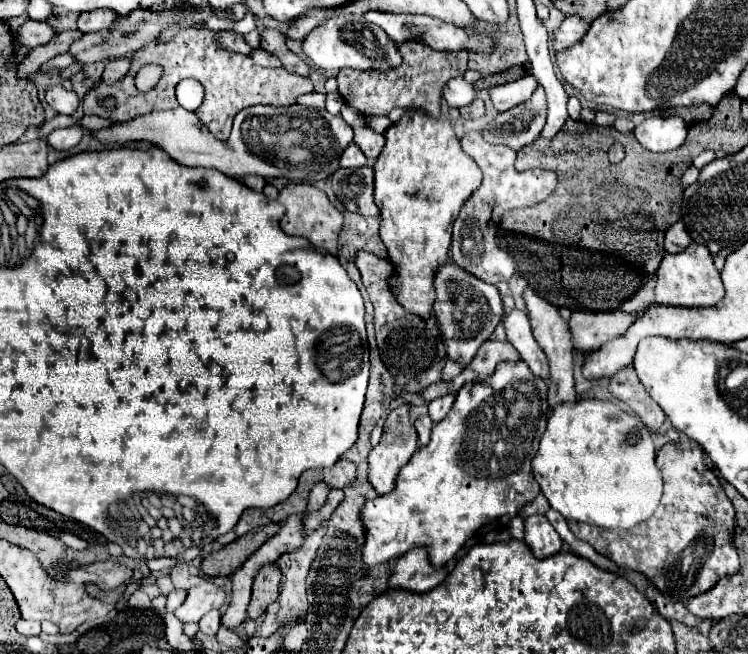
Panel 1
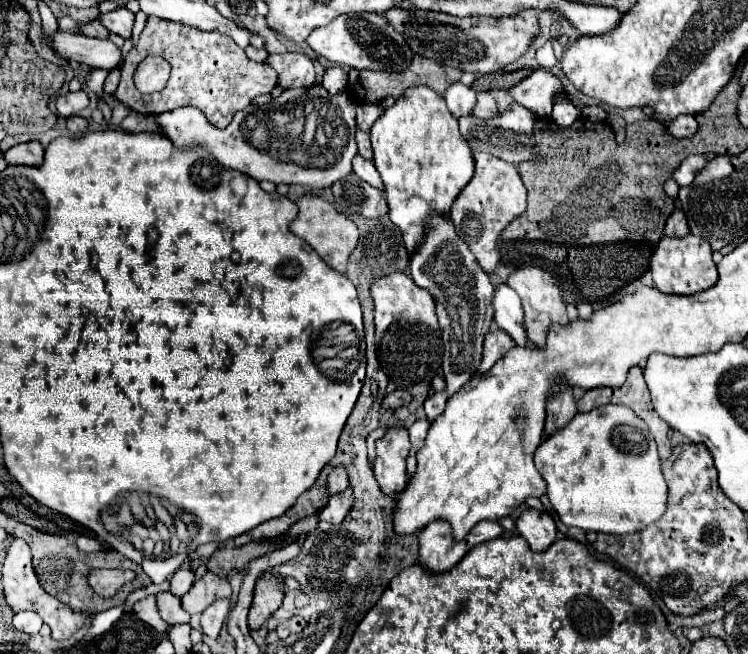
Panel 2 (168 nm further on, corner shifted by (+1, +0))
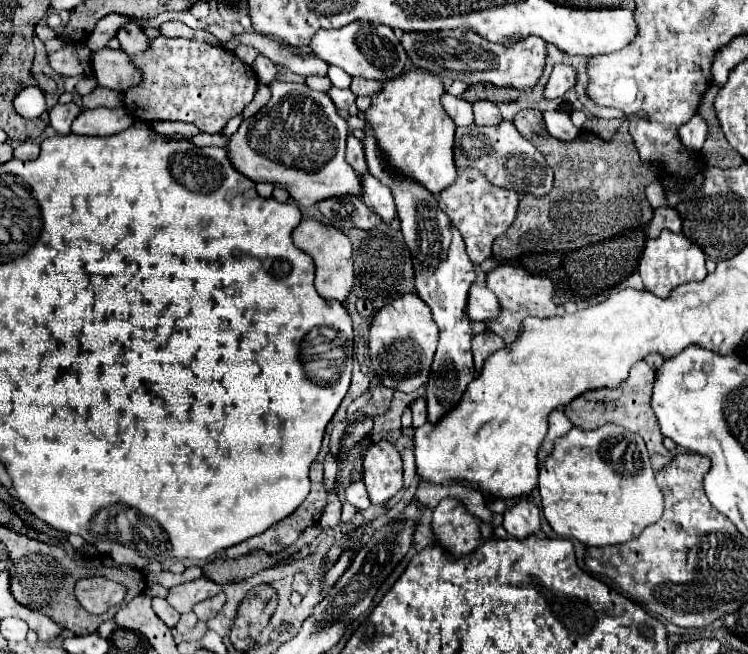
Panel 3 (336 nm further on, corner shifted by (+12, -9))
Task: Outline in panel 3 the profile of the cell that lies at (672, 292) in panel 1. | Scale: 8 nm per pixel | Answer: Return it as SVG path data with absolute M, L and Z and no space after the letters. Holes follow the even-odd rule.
M662 230L662 234L656 240L648 240L638 264L638 272L648 292L660 298L668 298L676 286L686 284L686 282L702 282L706 278L704 260L706 260L704 252L696 244L688 242L684 234L672 234L668 230Z

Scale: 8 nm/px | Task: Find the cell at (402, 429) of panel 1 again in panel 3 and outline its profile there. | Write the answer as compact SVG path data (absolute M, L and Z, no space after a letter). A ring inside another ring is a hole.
M388 440L366 450L362 480L372 504L386 504L402 488L402 458Z

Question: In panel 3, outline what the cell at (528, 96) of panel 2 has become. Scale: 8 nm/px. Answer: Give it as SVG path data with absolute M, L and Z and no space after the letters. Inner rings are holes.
M556 64L552 70L552 76L544 88L544 98L548 98L548 100L560 98L566 90L570 90L574 86L574 80L576 80L576 72L572 66Z

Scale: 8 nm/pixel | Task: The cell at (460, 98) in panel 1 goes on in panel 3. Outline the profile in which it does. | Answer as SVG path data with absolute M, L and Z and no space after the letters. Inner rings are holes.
M446 92L442 96L442 106L456 126L468 126L474 122L472 120L472 104L466 102L464 98L458 98L458 96L452 96Z

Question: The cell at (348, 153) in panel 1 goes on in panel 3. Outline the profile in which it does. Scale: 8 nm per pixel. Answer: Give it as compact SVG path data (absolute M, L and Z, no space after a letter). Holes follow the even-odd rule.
M368 172L360 176L360 186L362 186L360 196L364 204L372 208L376 214L380 214L384 222L390 224L396 218L396 204L394 204L390 188Z

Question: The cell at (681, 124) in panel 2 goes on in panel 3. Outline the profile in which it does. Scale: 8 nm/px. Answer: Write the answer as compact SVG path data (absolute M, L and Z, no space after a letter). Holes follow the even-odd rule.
M694 114L694 118L690 122L680 126L678 136L686 150L700 152L704 140L706 140L706 122L700 118L700 114Z

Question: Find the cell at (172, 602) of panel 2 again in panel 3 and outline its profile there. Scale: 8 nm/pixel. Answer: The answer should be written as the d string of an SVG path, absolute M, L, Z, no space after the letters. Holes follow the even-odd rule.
M152 598L152 608L154 608L156 616L158 616L164 624L168 624L170 628L174 628L174 626L178 624L180 614L178 614L164 598Z

